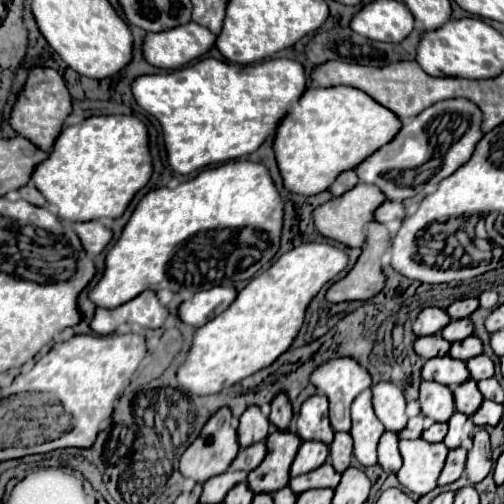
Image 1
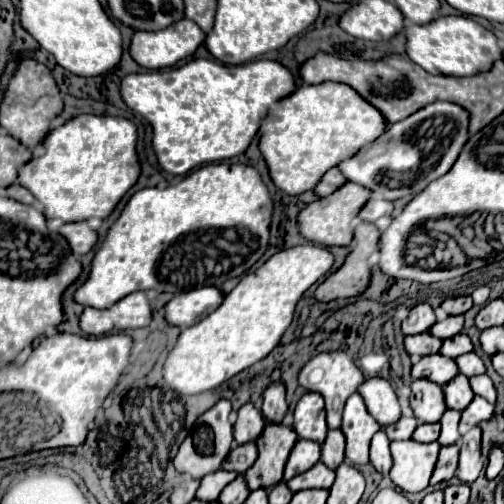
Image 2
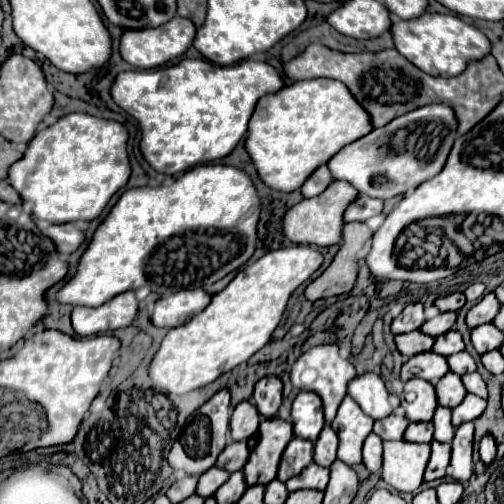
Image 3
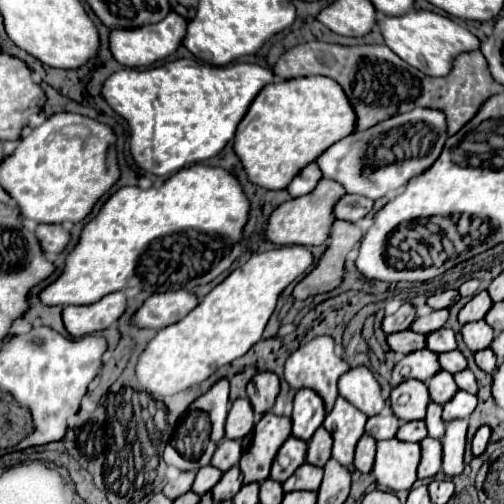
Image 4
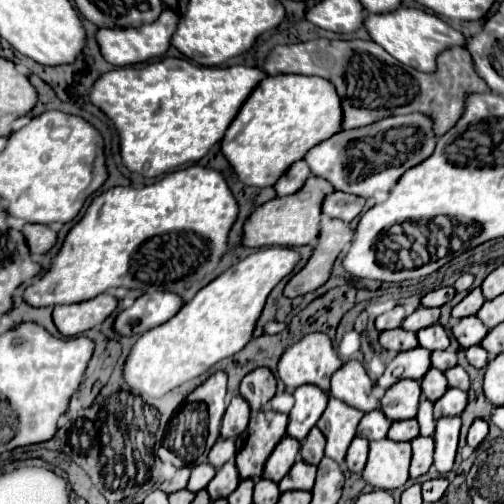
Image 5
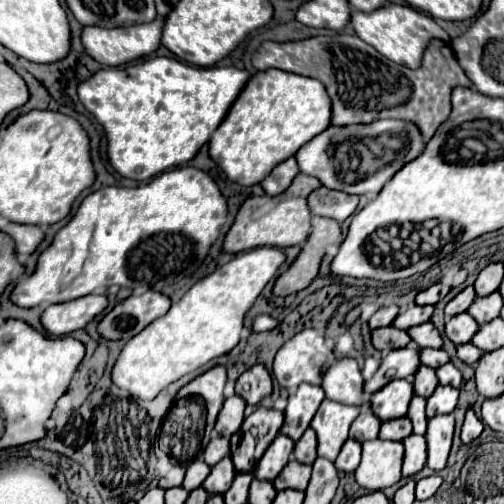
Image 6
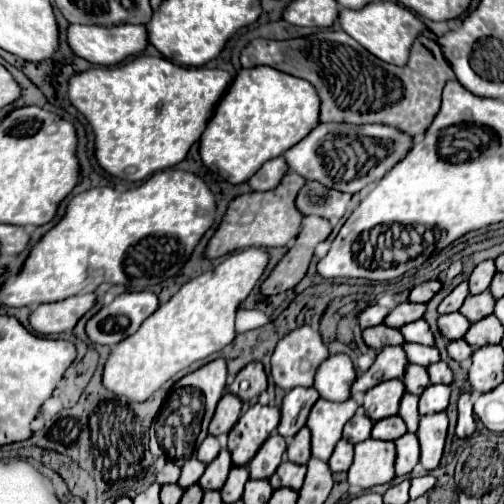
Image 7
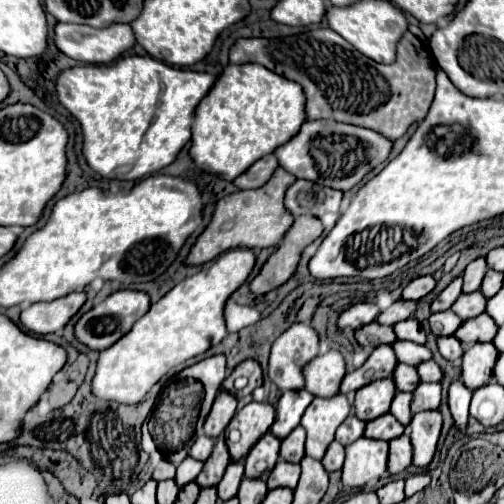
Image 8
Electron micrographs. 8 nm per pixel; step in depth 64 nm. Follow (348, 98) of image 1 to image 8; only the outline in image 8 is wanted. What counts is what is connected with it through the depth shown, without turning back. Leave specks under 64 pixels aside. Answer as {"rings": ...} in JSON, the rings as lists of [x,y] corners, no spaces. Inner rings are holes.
{"rings":[[[228,64],[218,74],[208,96],[196,106],[188,154],[200,170],[232,182],[252,162],[288,142],[304,120],[304,94],[298,84],[260,64]]]}

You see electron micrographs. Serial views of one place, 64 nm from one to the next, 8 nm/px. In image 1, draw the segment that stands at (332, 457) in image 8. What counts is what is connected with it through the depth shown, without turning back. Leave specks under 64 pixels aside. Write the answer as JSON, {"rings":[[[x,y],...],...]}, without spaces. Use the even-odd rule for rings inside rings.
{"rings":[[[384,432],[380,436],[380,446],[378,446],[378,466],[386,472],[396,472],[400,468],[402,460],[398,454],[398,438],[394,432]]]}

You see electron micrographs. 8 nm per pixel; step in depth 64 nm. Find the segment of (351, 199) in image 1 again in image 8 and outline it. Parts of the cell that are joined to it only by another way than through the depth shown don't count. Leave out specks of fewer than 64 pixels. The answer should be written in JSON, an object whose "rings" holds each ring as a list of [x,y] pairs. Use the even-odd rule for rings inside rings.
{"rings":[[[278,166],[264,186],[254,188],[254,190],[240,190],[240,192],[228,194],[226,198],[220,198],[214,206],[214,214],[212,214],[210,224],[196,238],[184,264],[186,266],[204,264],[204,262],[210,262],[218,254],[232,250],[232,248],[270,248],[270,246],[276,246],[282,240],[284,232],[292,224],[292,216],[284,210],[282,198],[284,198],[284,190],[294,180],[296,178],[292,174],[288,174],[284,168]]]}

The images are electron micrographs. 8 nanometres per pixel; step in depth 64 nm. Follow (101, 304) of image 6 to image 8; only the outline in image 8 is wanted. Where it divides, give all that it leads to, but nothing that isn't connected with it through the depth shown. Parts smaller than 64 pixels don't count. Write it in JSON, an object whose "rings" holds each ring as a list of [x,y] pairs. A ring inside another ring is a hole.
{"rings":[[[72,292],[70,296],[62,296],[52,302],[36,302],[20,312],[20,322],[32,334],[58,332],[78,312],[84,300],[84,292]]]}

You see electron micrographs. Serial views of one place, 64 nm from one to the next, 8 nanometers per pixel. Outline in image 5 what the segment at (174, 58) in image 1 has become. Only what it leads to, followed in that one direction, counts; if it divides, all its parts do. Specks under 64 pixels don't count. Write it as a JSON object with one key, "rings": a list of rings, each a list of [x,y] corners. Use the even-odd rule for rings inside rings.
{"rings":[[[164,10],[160,14],[160,18],[152,24],[144,24],[138,28],[102,28],[96,32],[96,42],[100,48],[100,54],[106,62],[110,62],[112,66],[128,66],[128,64],[140,64],[146,62],[150,58],[162,56],[168,46],[170,46],[170,36],[174,34],[178,16],[172,10]]]}

